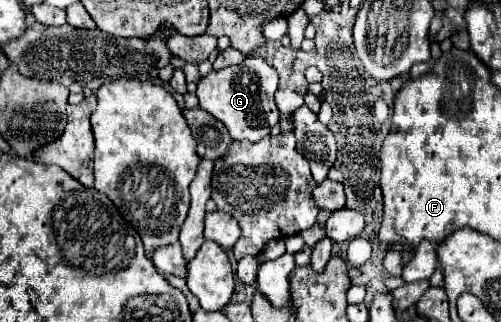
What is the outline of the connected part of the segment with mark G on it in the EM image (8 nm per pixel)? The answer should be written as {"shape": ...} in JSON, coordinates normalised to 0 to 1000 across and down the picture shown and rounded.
{"shape":[[[489,177],[485,196],[469,208],[453,208],[441,220],[425,220],[413,239],[401,239],[393,258],[397,332],[421,351],[433,376],[441,376],[465,438],[517,438],[537,419],[541,394],[553,382],[553,326],[545,295],[553,283],[553,220],[525,177]]]}

